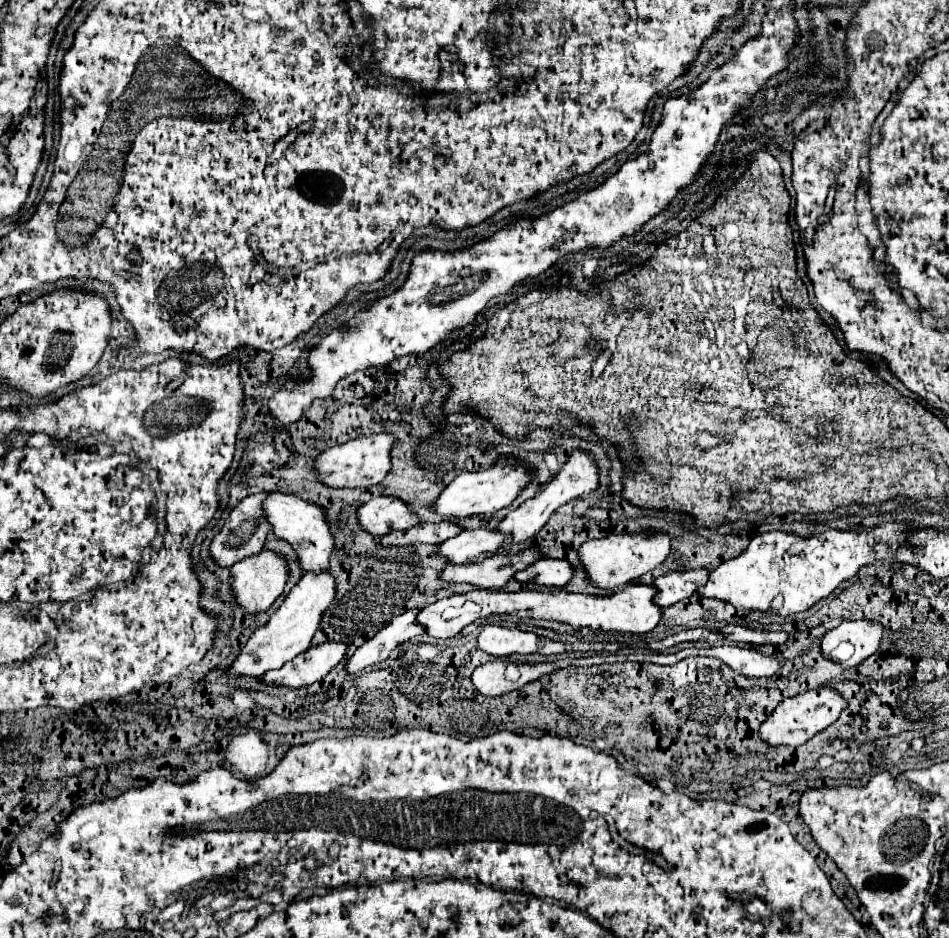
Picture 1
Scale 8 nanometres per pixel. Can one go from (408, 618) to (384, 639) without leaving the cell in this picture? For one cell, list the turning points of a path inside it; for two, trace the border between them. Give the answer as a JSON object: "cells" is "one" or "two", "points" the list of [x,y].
{"cells":"one","points":[[397,629]]}

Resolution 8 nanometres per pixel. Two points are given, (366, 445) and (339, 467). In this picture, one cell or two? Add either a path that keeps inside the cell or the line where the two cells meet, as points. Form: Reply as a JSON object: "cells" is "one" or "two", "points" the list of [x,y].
{"cells":"one","points":[[339,466]]}

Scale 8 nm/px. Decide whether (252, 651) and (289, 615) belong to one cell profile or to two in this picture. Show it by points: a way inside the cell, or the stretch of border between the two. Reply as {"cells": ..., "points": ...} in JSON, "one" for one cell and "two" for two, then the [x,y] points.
{"cells":"one","points":[[268,634]]}

